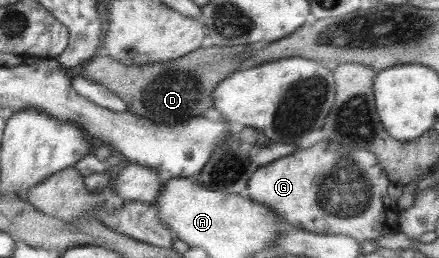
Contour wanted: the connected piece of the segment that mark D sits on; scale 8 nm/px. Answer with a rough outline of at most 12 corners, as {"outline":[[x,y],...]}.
{"outline":[[235,47],[171,61],[100,53],[76,72],[158,124],[212,114]]}

